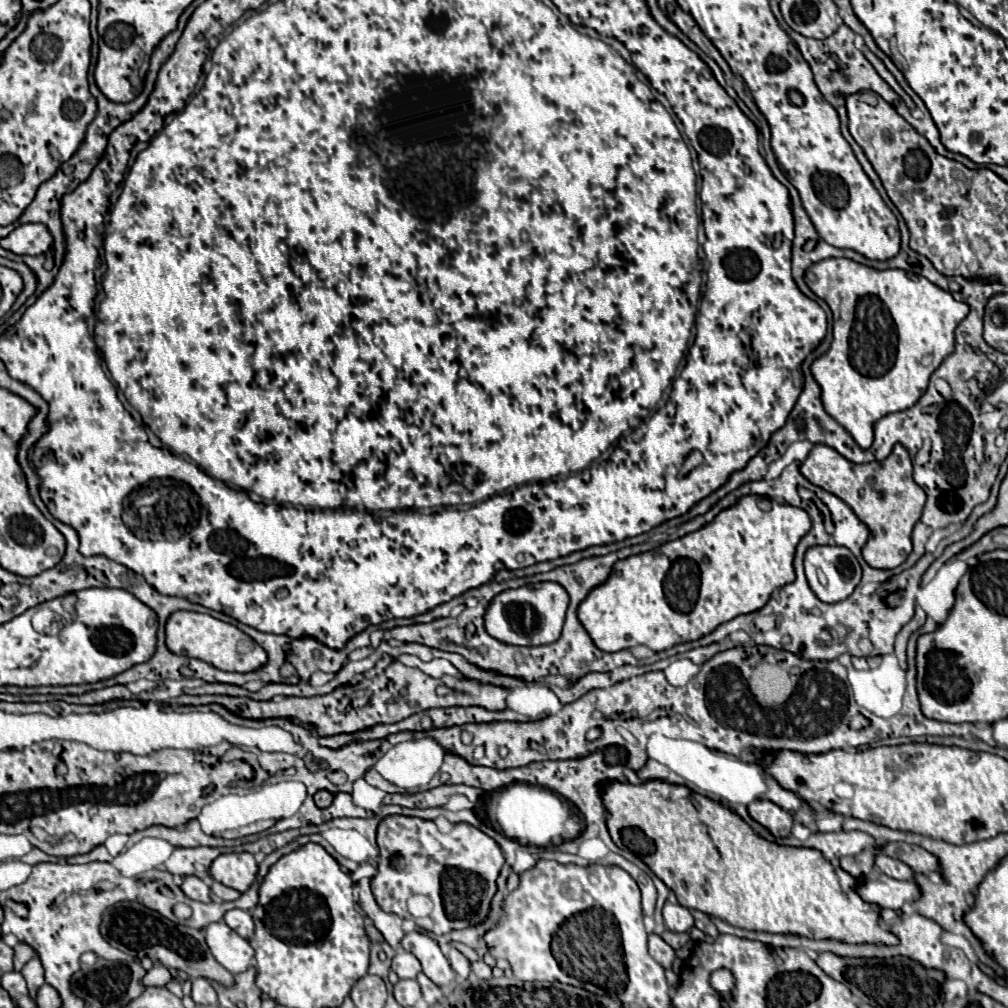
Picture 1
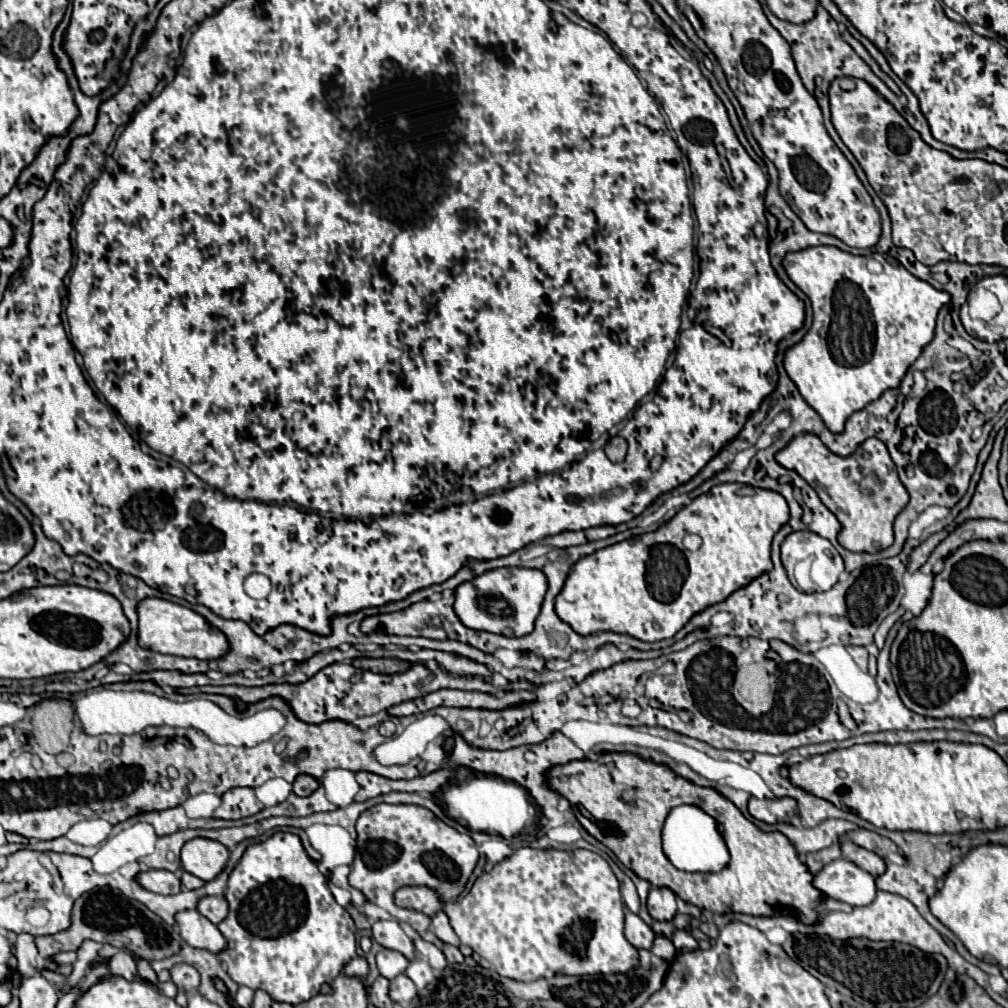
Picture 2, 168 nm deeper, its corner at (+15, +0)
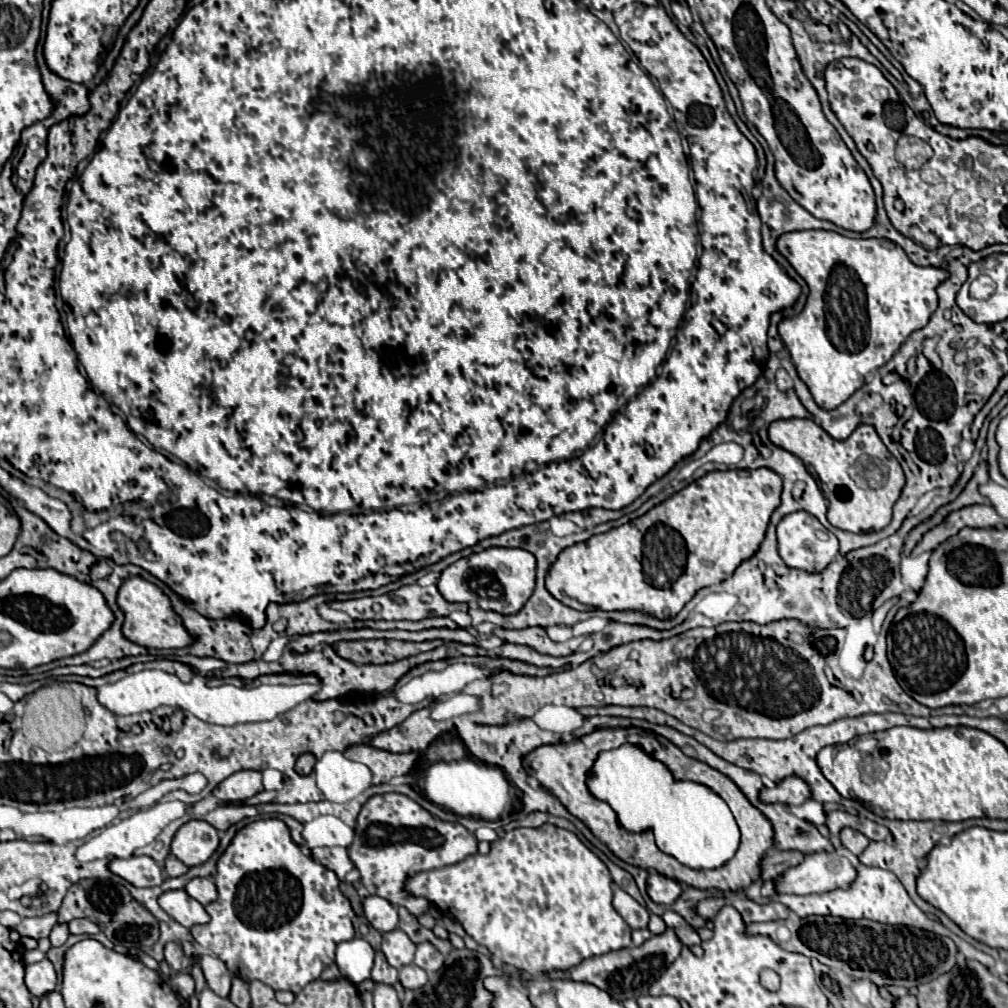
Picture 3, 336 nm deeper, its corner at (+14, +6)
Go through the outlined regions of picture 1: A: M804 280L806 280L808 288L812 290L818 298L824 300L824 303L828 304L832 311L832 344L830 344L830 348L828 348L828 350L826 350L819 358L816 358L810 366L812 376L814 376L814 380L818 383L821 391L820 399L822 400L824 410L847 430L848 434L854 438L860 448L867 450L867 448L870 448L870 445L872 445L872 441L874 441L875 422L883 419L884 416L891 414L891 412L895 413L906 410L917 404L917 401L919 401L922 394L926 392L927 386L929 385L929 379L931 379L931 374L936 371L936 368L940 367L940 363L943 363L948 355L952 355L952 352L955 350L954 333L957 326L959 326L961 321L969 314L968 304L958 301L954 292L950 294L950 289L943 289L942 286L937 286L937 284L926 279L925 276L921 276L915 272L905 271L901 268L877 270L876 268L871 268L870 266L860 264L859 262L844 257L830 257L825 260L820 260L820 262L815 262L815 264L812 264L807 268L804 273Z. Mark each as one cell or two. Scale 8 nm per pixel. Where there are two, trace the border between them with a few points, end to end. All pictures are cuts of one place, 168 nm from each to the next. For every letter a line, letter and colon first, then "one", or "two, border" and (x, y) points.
A: one

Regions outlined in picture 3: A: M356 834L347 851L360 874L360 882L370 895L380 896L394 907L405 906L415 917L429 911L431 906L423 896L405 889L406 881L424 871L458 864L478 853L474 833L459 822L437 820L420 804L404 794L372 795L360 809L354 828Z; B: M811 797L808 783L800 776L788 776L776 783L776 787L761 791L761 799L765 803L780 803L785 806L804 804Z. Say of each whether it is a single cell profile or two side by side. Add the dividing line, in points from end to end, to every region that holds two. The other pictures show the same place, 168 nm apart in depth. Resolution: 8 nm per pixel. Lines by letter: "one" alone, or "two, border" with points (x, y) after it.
A: one
B: one

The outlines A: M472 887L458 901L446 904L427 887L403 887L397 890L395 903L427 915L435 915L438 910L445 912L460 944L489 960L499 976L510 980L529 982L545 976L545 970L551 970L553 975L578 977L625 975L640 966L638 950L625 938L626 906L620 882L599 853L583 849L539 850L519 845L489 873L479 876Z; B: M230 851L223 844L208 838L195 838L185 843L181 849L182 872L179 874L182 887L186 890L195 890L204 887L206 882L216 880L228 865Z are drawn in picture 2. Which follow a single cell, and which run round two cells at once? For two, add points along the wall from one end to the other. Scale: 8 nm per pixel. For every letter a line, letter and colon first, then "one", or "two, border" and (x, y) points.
A: one
B: two, border (182, 871), (186, 870), (200, 877), (205, 882)

